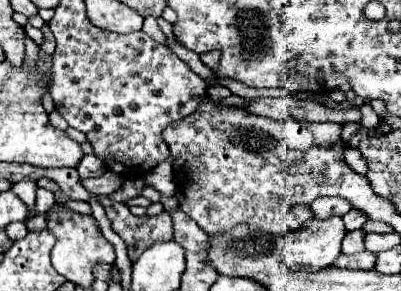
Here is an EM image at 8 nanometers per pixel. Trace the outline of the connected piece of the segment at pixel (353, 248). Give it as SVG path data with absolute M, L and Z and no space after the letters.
M353 231L353 233L347 233L347 235L345 235L345 239L343 239L343 253L351 255L351 253L365 251L363 235L365 235L365 231Z

